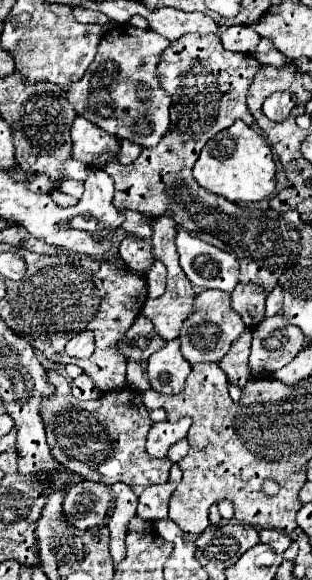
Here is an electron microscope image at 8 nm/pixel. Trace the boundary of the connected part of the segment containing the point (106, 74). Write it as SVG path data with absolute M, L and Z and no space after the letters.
M120 25L114 27L112 31L106 31L102 41L98 43L98 53L88 71L80 81L74 85L66 87L66 97L72 101L74 109L78 115L86 117L94 125L102 127L104 131L116 135L116 137L126 137L132 143L138 143L142 147L154 147L162 139L162 135L168 131L170 119L168 119L168 109L170 109L170 95L160 87L158 81L158 61L160 53L170 45L170 41L156 31L148 29L138 29L132 25Z

